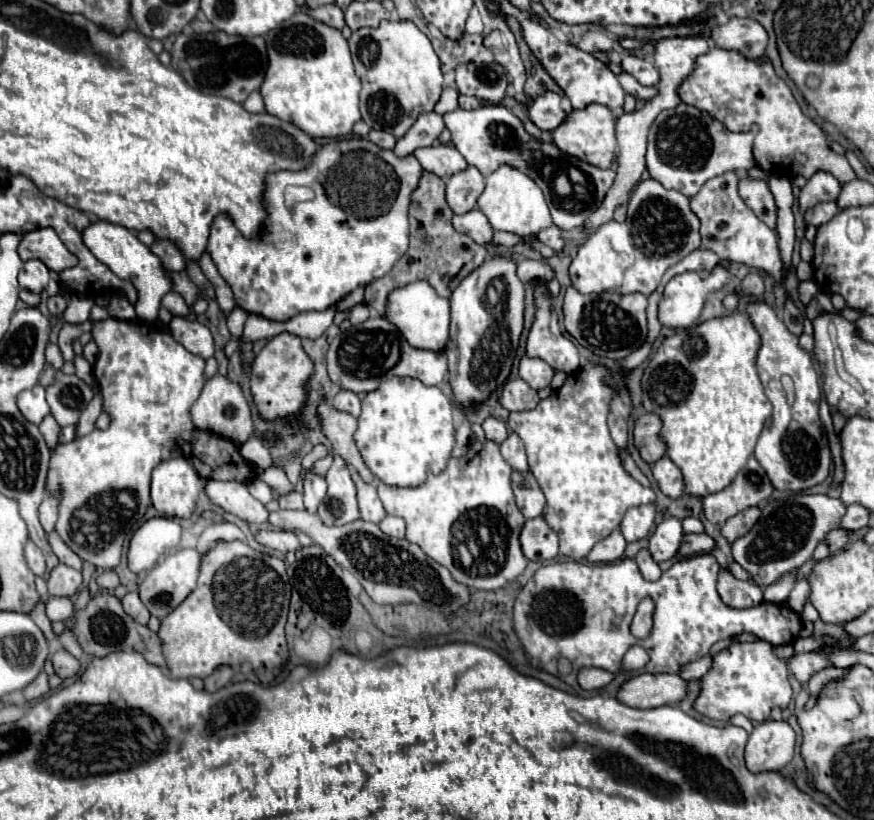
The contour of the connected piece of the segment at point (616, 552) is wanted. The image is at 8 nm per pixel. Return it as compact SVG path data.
M615 529L607 539L601 539L599 543L595 543L591 553L587 555L587 561L589 563L611 563L611 561L617 561L617 559L623 557L625 547L627 547L627 541Z

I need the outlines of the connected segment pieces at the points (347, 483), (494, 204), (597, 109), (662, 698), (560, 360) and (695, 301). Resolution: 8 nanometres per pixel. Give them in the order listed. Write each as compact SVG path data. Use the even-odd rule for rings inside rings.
M335 455L331 469L327 471L327 505L321 505L319 517L325 525L345 525L359 519L359 505L355 499L355 481L351 479L353 471Z
M503 165L487 177L485 191L481 193L477 205L487 215L495 231L511 231L525 237L525 235L537 235L541 229L553 225L547 201L539 185L529 175L511 165Z
M587 105L581 111L571 111L567 113L567 123L561 123L559 127L555 127L555 131L549 133L551 141L555 143L555 147L571 157L577 157L585 163L591 163L595 167L607 169L617 155L617 141L615 141L615 121L613 115L607 107L603 105Z
M641 673L627 679L617 695L621 703L639 709L651 709L661 705L677 705L685 697L685 681L679 675L651 675Z
M537 287L535 301L537 313L527 337L527 357L543 359L555 371L575 373L579 369L577 347L559 331L557 315L551 313L551 299L545 287Z
M727 263L715 267L709 275L699 273L683 273L675 275L663 291L659 301L659 321L663 327L671 329L687 329L691 327L711 291L721 289L729 279Z

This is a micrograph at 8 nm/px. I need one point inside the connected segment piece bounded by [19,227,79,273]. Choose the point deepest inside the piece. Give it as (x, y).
(43, 244)

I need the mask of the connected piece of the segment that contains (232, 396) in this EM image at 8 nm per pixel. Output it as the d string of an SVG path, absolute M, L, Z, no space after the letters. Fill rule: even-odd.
M215 375L213 379L209 379L205 383L199 399L191 407L191 421L195 423L195 427L199 427L203 431L213 431L217 435L223 435L225 439L231 439L237 445L245 443L253 433L249 403L243 397L241 387L235 385L231 379L221 377L221 375Z

